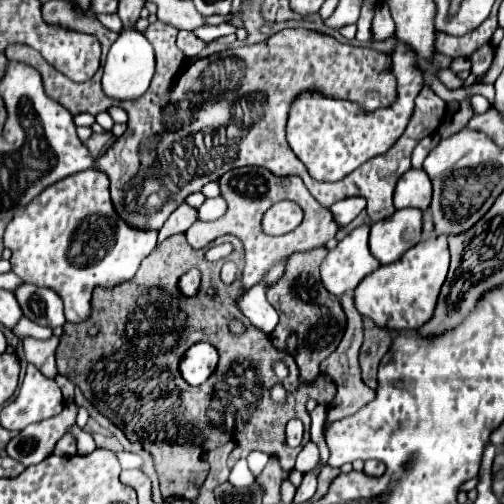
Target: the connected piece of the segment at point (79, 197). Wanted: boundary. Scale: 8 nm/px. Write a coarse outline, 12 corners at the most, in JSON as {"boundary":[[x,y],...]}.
{"boundary":[[96,168],[48,186],[4,232],[12,272],[68,322],[132,278],[158,232],[130,226]]}

